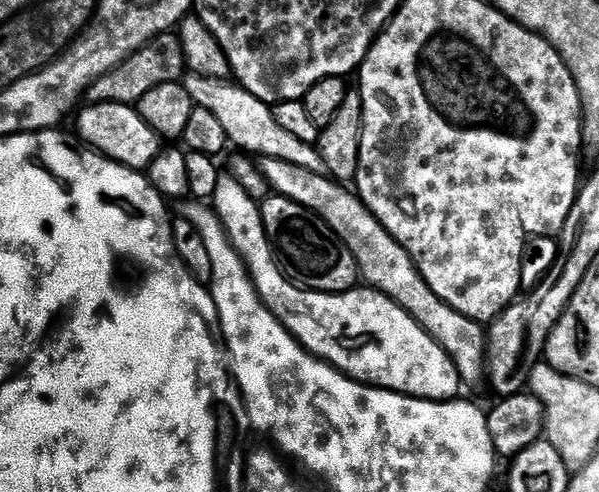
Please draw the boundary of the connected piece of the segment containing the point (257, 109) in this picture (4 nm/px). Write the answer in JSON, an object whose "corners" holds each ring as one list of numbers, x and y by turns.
{"corners":[[192,74,186,75,183,83,187,94,191,94,194,105,203,110,211,110,211,114,215,114,215,118,223,122,230,145,238,144,241,147,238,149,242,153,252,154,257,158,262,156,279,158,283,162,291,162,295,166,303,166,316,172,326,171,325,159,321,157,316,147,307,142,299,142,299,138,293,137,288,130,283,130,283,126,279,126,279,122,273,116,273,108,255,98,240,84]]}

